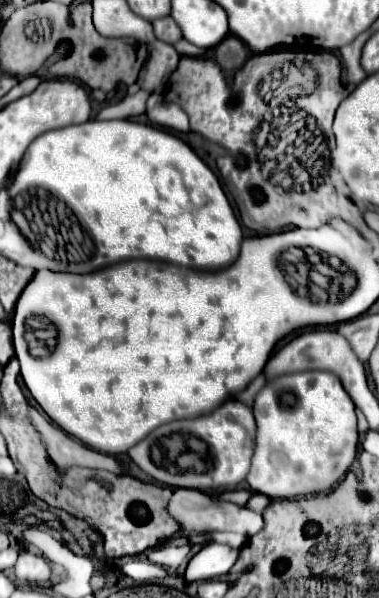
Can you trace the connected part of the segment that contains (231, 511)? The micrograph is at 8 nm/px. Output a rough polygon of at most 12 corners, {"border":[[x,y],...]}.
{"border":[[175,489],[169,515],[183,531],[253,537],[263,517],[197,489]]}

